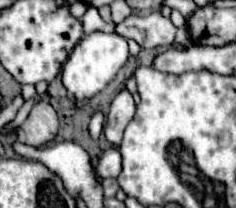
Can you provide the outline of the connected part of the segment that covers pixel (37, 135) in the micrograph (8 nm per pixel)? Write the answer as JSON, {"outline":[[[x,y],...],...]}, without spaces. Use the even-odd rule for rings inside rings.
{"outline":[[[47,101],[33,105],[25,123],[17,129],[17,139],[31,147],[41,147],[55,139],[59,133],[59,119],[55,109]]]}

